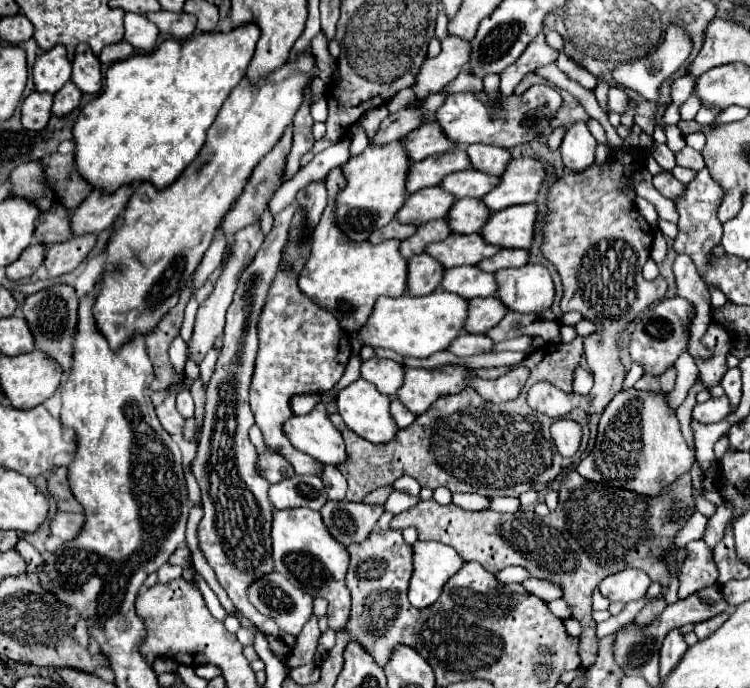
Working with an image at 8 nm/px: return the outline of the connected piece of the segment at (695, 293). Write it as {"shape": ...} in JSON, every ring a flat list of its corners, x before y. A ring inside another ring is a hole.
{"shape":[[678,256,674,262,674,276,678,284,678,294,696,306,696,318,691,325,689,352,693,358,710,358,712,353,701,342,712,318,710,318,710,294,702,284,698,268,694,268,690,256]]}

